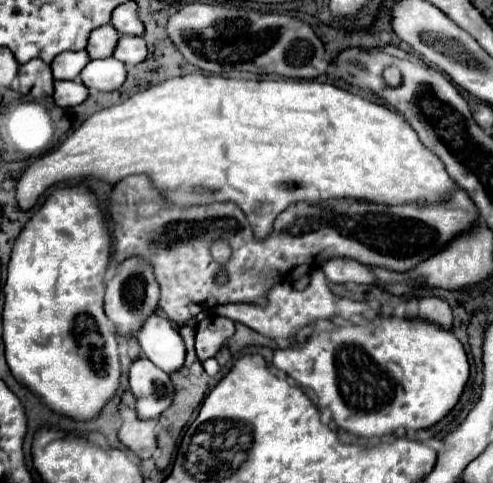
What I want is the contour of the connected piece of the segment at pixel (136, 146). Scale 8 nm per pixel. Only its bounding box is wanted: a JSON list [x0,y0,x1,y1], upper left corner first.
[17,74,455,238]

